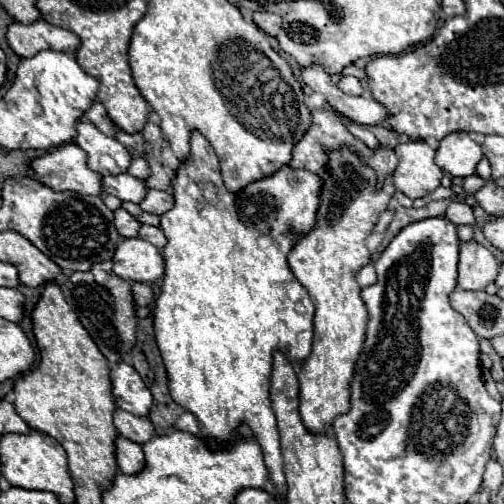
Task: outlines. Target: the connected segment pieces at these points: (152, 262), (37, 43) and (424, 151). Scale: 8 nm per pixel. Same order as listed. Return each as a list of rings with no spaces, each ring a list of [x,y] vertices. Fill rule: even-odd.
[[[140,237],[122,239],[112,261],[114,273],[126,281],[154,283],[164,275],[164,259],[160,251]]]
[[[44,19],[28,25],[14,21],[6,31],[6,39],[18,57],[34,57],[44,49],[76,51],[78,47],[78,37],[72,31],[54,27]]]
[[[426,141],[400,143],[396,149],[398,167],[394,171],[394,187],[410,199],[426,197],[440,187],[442,169],[434,163],[434,149]]]

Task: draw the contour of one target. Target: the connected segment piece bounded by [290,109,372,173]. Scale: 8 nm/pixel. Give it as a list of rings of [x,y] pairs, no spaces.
[[[332,109],[312,111],[312,125],[302,141],[294,147],[290,165],[296,169],[300,167],[320,173],[326,163],[322,147],[348,147],[364,159],[372,155],[372,149],[368,149],[362,141],[348,133],[348,129],[342,125],[342,119]]]

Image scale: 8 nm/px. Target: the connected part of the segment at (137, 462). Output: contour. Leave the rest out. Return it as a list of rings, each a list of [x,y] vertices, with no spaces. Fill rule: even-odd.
[[[116,437],[116,463],[122,473],[138,473],[144,465],[142,447],[124,437]]]

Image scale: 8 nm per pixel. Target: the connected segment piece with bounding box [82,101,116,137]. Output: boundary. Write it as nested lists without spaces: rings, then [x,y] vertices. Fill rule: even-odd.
[[[94,101],[92,107],[82,115],[82,119],[92,121],[92,123],[94,123],[104,135],[108,135],[108,137],[114,137],[114,133],[116,133],[116,127],[114,127],[114,123],[110,121],[110,117],[108,117],[108,113],[106,113],[106,109],[104,109],[104,105],[102,105],[100,101]]]

